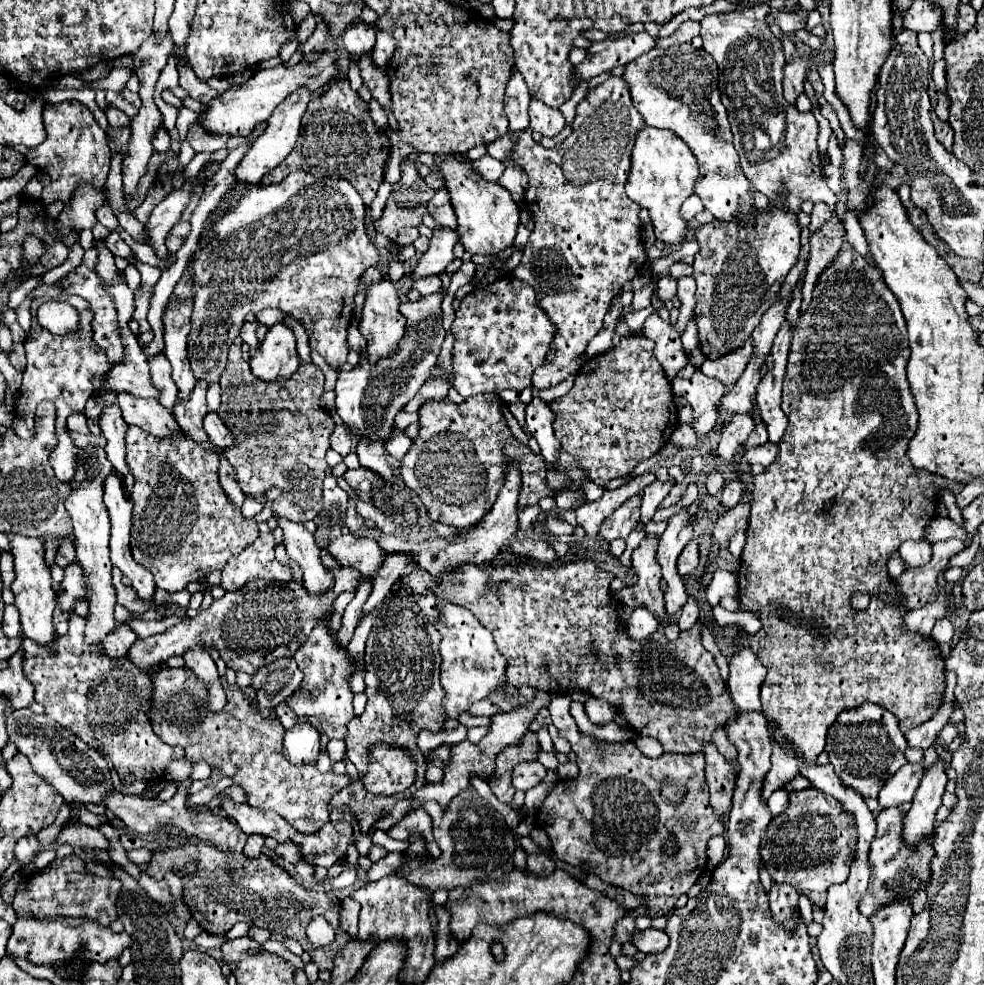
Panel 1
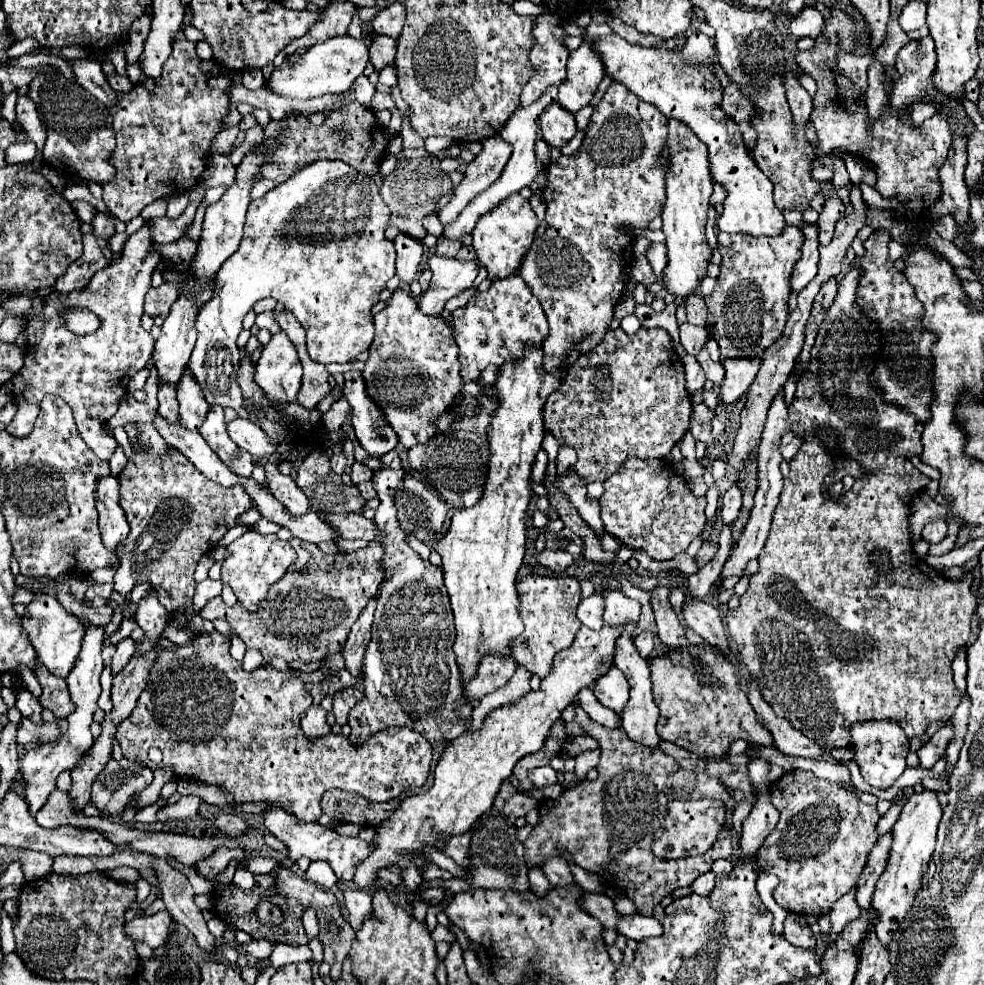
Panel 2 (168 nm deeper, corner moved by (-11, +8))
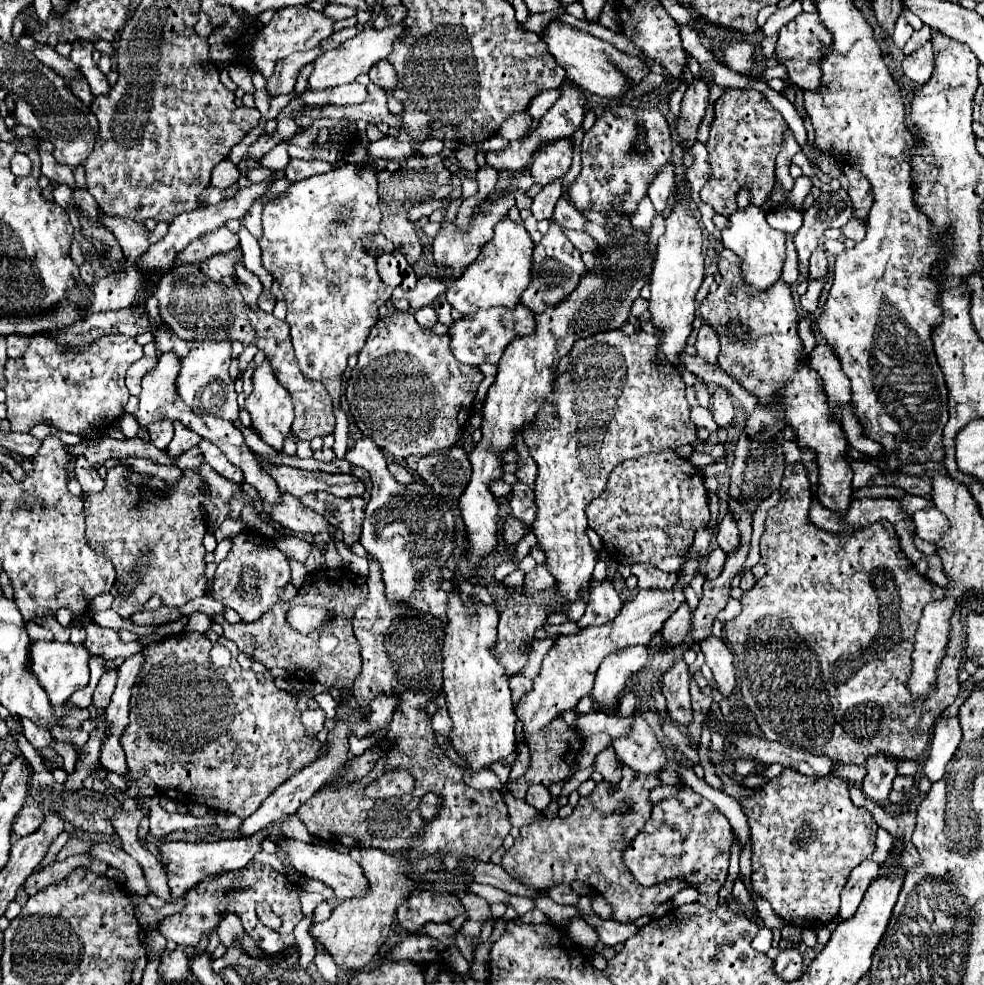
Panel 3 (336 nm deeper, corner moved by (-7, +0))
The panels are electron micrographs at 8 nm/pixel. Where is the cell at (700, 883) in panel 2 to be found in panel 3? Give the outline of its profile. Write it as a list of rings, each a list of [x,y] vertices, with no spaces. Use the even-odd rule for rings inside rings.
[[[683,888],[681,892],[677,892],[675,896],[673,896],[673,904],[675,906],[683,906],[683,904],[691,904],[691,902],[695,902],[699,898],[699,894],[697,894],[697,890],[693,890],[693,888]]]

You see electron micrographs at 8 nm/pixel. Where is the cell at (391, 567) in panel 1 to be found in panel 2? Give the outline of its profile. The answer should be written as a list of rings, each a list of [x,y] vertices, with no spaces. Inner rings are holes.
[[[377,596],[371,598],[371,602],[367,602],[365,610],[361,612],[361,618],[353,624],[351,632],[349,632],[349,638],[345,642],[345,668],[361,678],[361,662],[363,662],[363,656],[365,656],[365,650],[367,650],[367,644],[371,640],[371,624],[373,624],[373,612],[375,612],[375,600]]]

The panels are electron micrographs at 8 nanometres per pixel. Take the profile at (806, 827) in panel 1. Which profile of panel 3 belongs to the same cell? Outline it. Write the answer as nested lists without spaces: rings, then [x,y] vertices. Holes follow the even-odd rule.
[[[783,768],[777,778],[755,788],[751,798],[743,798],[741,808],[751,826],[753,890],[767,898],[773,912],[791,926],[819,930],[835,920],[839,912],[839,894],[851,870],[871,858],[875,850],[875,832],[879,828],[865,808],[857,808],[851,802],[849,784],[839,776],[805,778],[795,770]]]

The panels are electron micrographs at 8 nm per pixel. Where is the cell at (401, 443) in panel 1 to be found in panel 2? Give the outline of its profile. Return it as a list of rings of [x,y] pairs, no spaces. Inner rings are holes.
[[[403,288],[393,290],[385,308],[373,316],[373,324],[375,338],[363,368],[369,396],[381,404],[404,447],[410,449],[416,444],[424,444],[437,432],[437,414],[451,406],[463,386],[457,344],[451,338],[445,320],[423,314],[413,296]]]

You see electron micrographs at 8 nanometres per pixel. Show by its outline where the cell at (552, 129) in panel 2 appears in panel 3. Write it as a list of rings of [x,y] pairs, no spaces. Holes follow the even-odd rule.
[[[569,140],[553,142],[551,146],[543,146],[531,164],[531,176],[535,184],[547,186],[549,182],[563,178],[571,168],[571,144]]]

